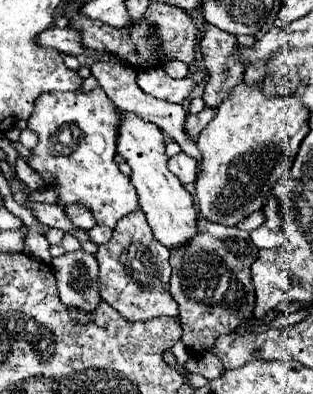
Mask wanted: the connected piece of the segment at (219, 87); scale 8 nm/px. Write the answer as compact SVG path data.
M206 24L200 48L210 72L202 98L208 108L218 108L230 90L244 78L244 64L238 56L238 42L236 36Z

